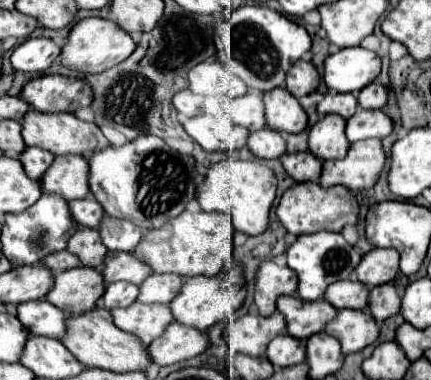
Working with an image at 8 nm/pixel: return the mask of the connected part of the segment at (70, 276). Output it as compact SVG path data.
M75 267L69 271L55 273L55 285L53 285L51 293L47 293L47 301L57 305L59 309L63 309L67 315L81 315L81 313L95 309L97 301L101 299L103 293L105 293L103 273L99 273L93 267Z

